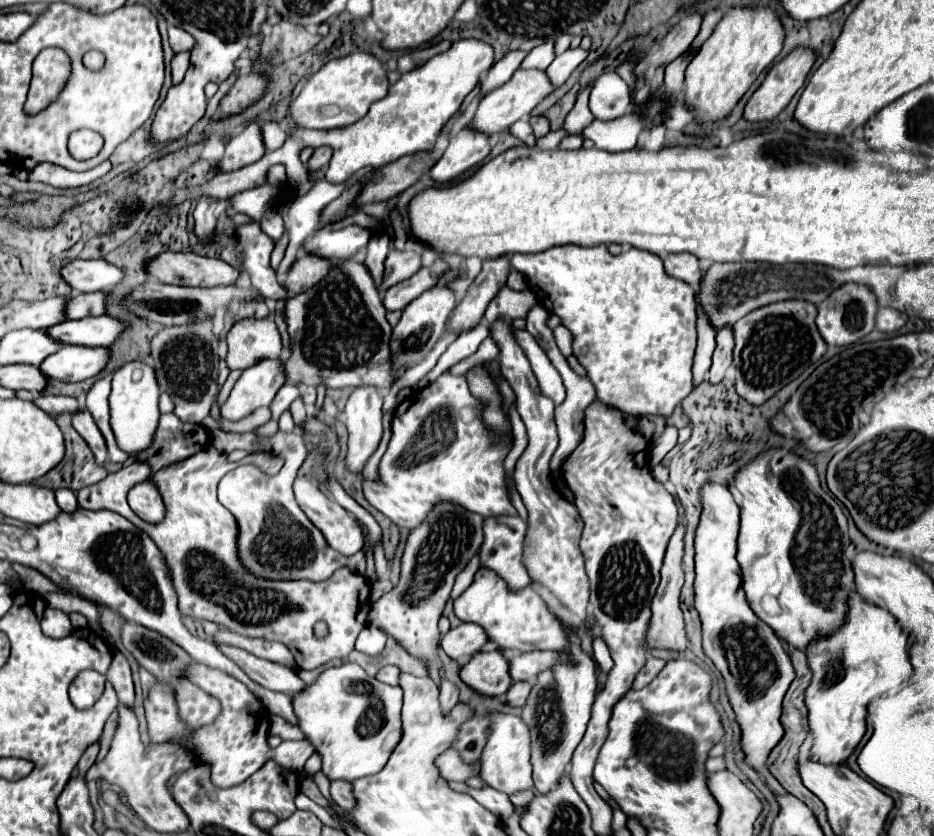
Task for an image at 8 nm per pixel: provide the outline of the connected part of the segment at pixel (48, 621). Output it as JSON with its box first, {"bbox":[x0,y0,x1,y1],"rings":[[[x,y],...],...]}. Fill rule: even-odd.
{"bbox":[41,608,73,638],"rings":[[[51,608],[45,610],[43,620],[41,620],[41,628],[43,628],[43,634],[51,636],[51,638],[65,638],[73,630],[69,616],[61,610],[51,610]]]}

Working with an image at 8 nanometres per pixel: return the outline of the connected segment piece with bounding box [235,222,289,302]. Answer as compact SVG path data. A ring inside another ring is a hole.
M259 222L237 226L235 238L243 248L243 270L249 274L253 288L271 302L287 298L289 294L279 286L275 272L269 268L273 240L261 230Z

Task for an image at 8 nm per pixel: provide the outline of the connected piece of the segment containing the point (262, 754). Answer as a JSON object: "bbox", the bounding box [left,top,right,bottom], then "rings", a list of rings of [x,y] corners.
{"bbox":[187,662,315,788],"rings":[[[195,662],[187,676],[205,692],[213,692],[213,696],[221,702],[223,710],[211,726],[203,726],[193,734],[193,742],[199,752],[199,762],[209,764],[213,768],[213,782],[219,788],[231,788],[241,784],[245,778],[257,772],[257,758],[309,758],[315,748],[309,740],[299,742],[281,742],[279,748],[267,746],[267,718],[269,712],[263,710],[263,704],[247,690],[247,686],[233,676],[207,668]]]}

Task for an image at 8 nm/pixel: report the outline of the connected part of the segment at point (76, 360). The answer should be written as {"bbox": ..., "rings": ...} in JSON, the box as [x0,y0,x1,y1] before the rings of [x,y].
{"bbox":[39,346,111,382],"rings":[[[63,346],[59,352],[45,358],[39,368],[51,380],[81,382],[103,372],[109,362],[111,362],[109,348]]]}

